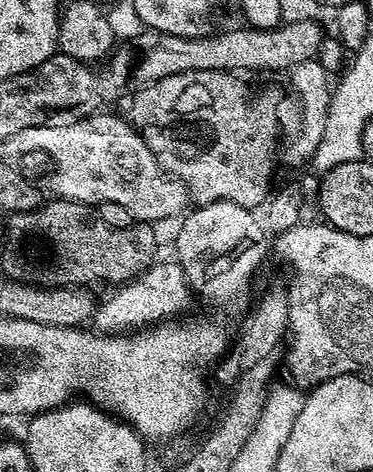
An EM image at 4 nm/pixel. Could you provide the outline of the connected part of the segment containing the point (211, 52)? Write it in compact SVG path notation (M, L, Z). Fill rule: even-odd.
M294 20L291 24L283 22L277 28L241 27L232 28L216 36L173 36L153 30L142 30L134 40L134 48L138 51L138 61L134 64L135 85L145 86L172 74L200 70L237 70L239 73L286 72L300 63L315 59L324 39L321 26L314 20Z

